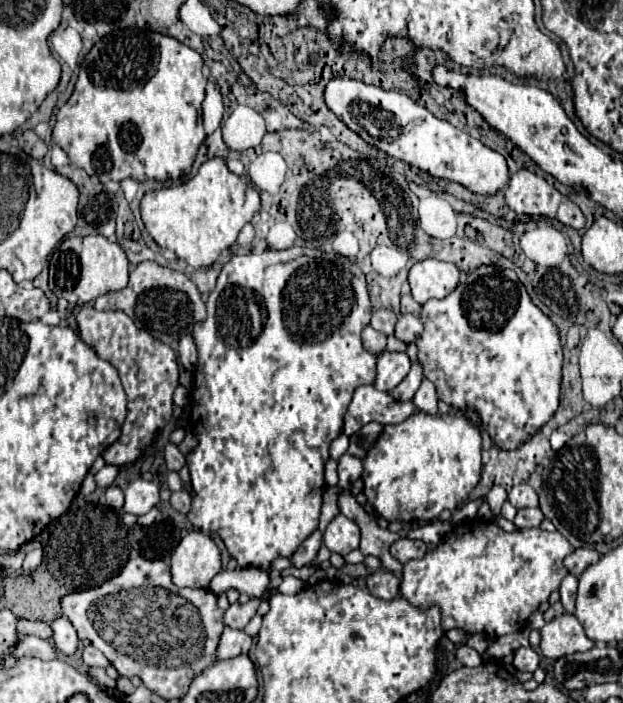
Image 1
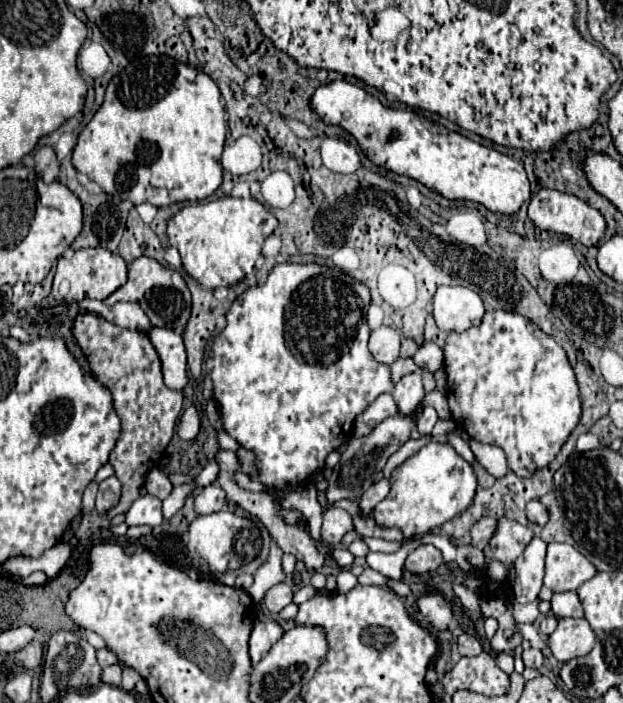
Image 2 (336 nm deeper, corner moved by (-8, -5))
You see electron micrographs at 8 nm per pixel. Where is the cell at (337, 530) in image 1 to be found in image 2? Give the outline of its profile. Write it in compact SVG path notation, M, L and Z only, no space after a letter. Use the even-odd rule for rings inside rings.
M332 507L324 511L324 523L322 523L322 539L330 545L330 547L338 547L342 537L354 529L354 521L352 515L344 509Z

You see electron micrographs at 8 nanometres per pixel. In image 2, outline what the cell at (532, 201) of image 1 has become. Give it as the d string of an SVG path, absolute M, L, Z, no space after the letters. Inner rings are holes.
M540 189L536 195L532 195L530 205L528 205L528 217L532 219L532 223L538 229L568 235L570 239L580 241L586 247L596 245L606 231L606 221L600 215L600 211L596 211L594 207L586 205L582 199L578 199L570 193L560 193L560 191L552 191L552 189Z

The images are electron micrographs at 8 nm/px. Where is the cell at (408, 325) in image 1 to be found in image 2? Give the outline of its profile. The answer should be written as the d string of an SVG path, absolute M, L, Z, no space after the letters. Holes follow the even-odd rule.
M426 341L426 343L422 343L422 345L418 347L418 351L416 351L416 355L414 355L412 359L414 359L414 363L416 363L418 367L436 373L438 369L442 369L444 353L442 353L442 349L440 349L436 343Z

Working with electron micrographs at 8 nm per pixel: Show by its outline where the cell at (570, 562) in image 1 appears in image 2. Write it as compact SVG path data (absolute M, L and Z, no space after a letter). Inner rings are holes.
M550 543L546 553L546 575L544 587L554 593L576 591L584 581L596 575L596 567L572 545Z

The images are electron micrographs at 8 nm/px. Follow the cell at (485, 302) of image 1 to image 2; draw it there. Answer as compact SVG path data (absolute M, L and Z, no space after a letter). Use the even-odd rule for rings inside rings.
M486 311L478 327L470 327L462 333L450 331L444 345L444 371L448 379L450 413L456 425L472 439L502 447L508 467L520 477L530 477L536 469L546 467L578 425L580 395L566 351L520 313Z

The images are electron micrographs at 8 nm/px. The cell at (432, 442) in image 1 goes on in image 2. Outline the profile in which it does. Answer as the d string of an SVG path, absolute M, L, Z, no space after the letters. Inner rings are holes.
M426 443L416 455L408 457L392 471L390 493L374 509L374 519L382 527L398 527L406 537L430 533L452 517L464 513L476 493L476 473L448 443Z

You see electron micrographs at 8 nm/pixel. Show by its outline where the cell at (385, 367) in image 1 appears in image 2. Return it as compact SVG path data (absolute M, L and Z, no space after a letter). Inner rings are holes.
M418 373L404 375L392 391L392 397L400 409L402 415L412 415L420 399L424 397L424 387L422 387L422 377Z

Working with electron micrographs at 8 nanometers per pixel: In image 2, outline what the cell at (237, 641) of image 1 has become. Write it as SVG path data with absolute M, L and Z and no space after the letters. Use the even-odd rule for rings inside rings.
M266 621L266 623L254 623L252 635L250 635L250 659L252 663L258 663L258 659L262 659L262 655L266 655L266 651L270 651L270 647L282 637L282 627L276 621Z

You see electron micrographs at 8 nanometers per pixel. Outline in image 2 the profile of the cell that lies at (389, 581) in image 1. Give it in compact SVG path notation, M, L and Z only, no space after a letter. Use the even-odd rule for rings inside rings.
M424 593L416 599L416 605L420 613L436 627L436 629L446 629L448 623L452 621L452 609L450 603L444 601L440 593Z

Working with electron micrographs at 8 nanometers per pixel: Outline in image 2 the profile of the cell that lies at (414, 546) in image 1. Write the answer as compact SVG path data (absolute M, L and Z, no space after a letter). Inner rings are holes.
M420 545L416 551L412 551L404 563L404 569L416 575L434 573L442 565L442 553L434 545Z

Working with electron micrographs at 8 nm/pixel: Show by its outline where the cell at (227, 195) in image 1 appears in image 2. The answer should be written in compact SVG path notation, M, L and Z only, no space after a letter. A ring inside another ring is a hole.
M226 195L216 201L200 201L200 203L190 203L190 205L182 207L180 211L176 211L170 217L166 233L168 233L170 245L174 245L180 251L182 265L184 265L186 273L192 279L196 279L202 287L212 291L216 287L228 287L254 271L254 263L260 257L262 243L276 229L276 225L278 225L276 217L254 197L236 199L236 197Z

